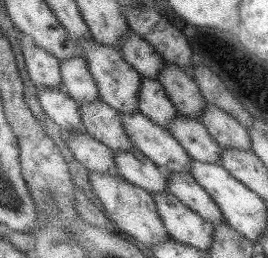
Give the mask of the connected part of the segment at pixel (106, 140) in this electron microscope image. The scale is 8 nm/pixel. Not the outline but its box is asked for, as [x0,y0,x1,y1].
[78,99,133,151]

